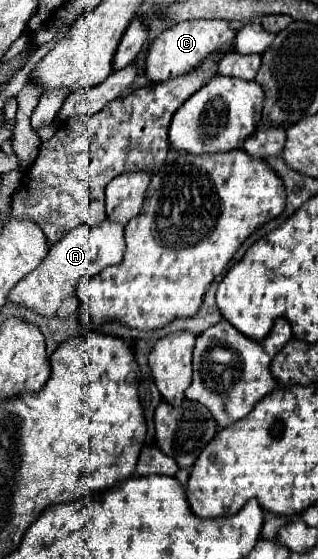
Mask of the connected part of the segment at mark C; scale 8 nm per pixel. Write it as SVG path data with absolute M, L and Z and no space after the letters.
M195 19L195 21L181 21L173 27L165 29L153 43L149 45L149 53L145 59L145 71L151 81L167 81L171 77L185 75L187 71L195 69L209 53L229 45L235 37L235 31L229 29L225 21L211 21L211 19Z

